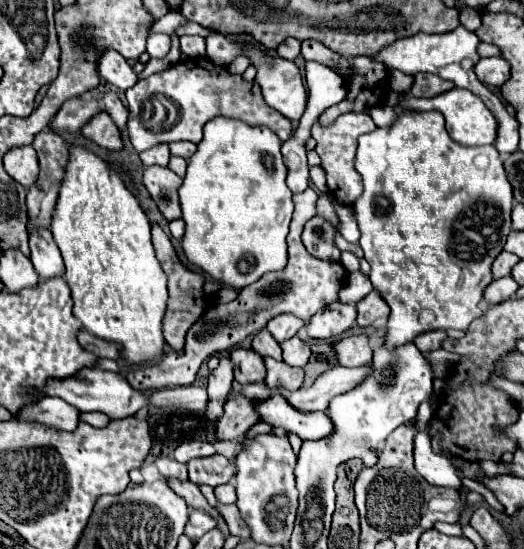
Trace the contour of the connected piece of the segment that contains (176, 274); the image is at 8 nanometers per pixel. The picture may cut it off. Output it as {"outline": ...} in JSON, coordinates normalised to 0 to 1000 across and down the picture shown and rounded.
{"outline":[[[290,408],[290,441],[294,441],[294,455],[298,455],[298,470],[309,485],[309,492],[321,503],[321,532],[324,532],[324,546],[321,546],[321,565],[317,565],[317,579],[313,579],[313,616],[321,623],[321,630],[336,641],[351,638],[351,612],[359,605],[359,597],[366,594],[366,587],[374,587],[374,576],[382,576],[397,554],[393,543],[385,536],[385,517],[389,506],[374,495],[363,495],[359,488],[351,488],[324,444],[324,434],[313,426],[313,419],[302,408]]]}

